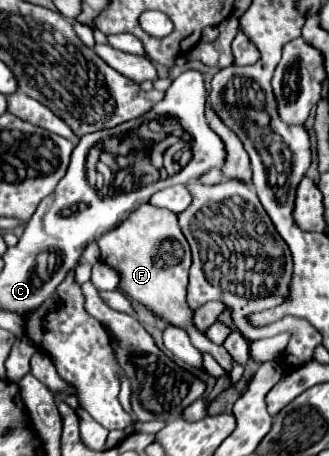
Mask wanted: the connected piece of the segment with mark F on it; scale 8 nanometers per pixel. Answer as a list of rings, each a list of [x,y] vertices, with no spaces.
[[[143,204],[127,220],[123,220],[123,224],[119,224],[117,228],[113,228],[105,236],[101,236],[97,240],[97,244],[101,248],[101,260],[119,272],[119,276],[121,276],[119,290],[123,294],[139,300],[141,304],[149,306],[157,314],[167,316],[167,320],[173,322],[175,326],[187,328],[195,348],[211,354],[227,372],[231,370],[229,352],[223,346],[211,344],[211,340],[207,340],[199,330],[195,330],[191,326],[193,310],[185,302],[191,252],[189,252],[189,244],[181,232],[179,224],[177,224],[177,216],[173,212],[155,208],[151,204]]]

